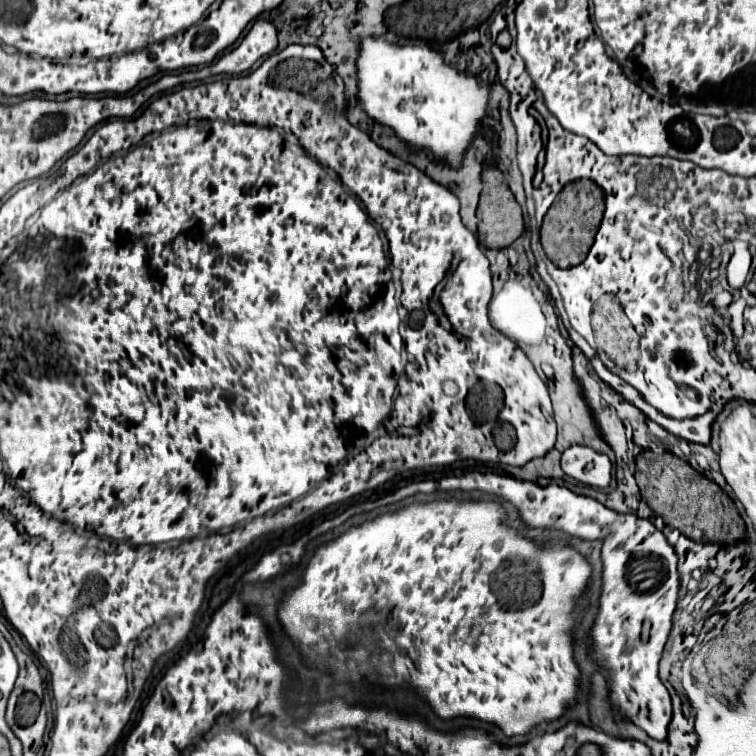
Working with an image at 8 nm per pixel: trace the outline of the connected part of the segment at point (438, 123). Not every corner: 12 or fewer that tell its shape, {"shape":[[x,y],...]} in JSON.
{"shape":[[360,42],[358,98],[460,166],[486,84],[429,45]]}

